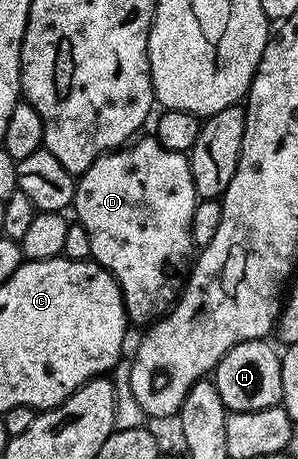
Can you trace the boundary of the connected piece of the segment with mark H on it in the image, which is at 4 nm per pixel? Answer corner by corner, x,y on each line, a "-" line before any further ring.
271,340
238,343
226,351
214,370
214,382
222,403
229,411
262,411
280,405
282,399
282,367
280,353
271,345

